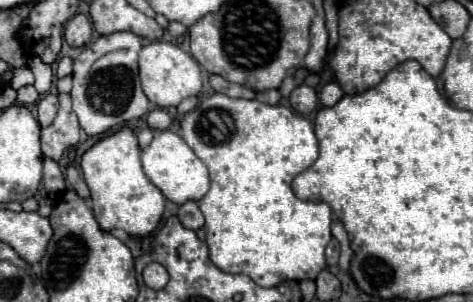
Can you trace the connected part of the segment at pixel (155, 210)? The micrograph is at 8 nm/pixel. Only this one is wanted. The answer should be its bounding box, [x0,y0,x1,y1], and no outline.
[80,128,164,236]

